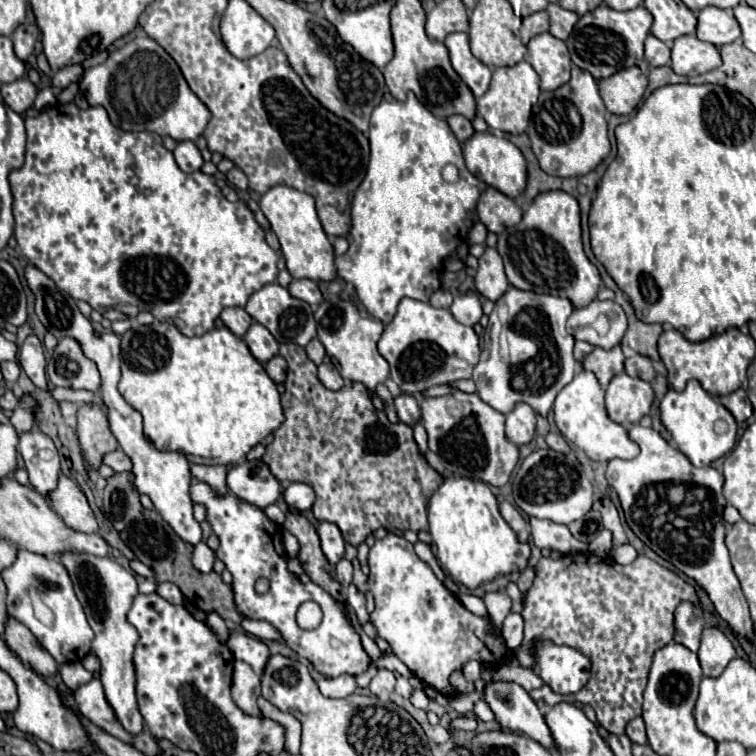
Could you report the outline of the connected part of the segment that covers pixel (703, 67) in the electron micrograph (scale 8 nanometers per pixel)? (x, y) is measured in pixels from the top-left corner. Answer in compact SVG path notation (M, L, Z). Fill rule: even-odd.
M682 35L672 45L672 69L678 75L708 73L722 65L720 51L696 35Z

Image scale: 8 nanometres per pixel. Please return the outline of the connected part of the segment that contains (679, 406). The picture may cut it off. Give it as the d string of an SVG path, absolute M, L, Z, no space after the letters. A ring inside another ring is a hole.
M688 381L684 391L674 391L670 389L666 393L666 397L660 403L660 419L666 425L666 429L670 431L672 439L678 443L680 451L692 461L692 465L696 467L706 467L712 461L724 457L736 443L736 421L732 417L732 413L728 413L728 409L724 405L720 405L714 397L710 397L702 385L698 381ZM718 419L724 419L728 429L724 433L716 433L714 431L714 423Z

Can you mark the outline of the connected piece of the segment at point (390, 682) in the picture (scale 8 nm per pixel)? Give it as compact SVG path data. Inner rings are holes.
M380 669L376 677L370 681L370 691L374 695L388 695L394 691L394 673L388 669Z

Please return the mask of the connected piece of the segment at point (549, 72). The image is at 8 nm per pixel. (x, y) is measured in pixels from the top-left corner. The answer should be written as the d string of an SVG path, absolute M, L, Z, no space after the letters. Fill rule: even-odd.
M550 33L532 37L528 43L528 63L538 73L542 91L558 89L570 81L572 61L568 57L568 49L564 41L552 37Z

